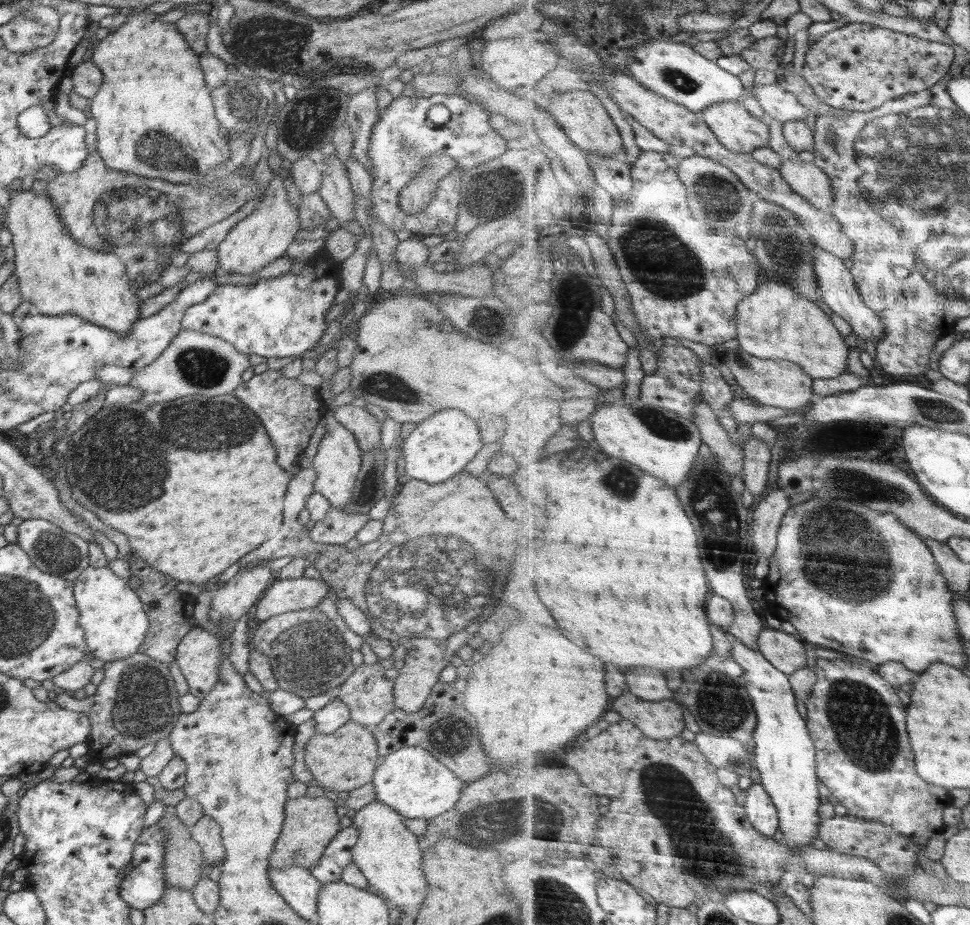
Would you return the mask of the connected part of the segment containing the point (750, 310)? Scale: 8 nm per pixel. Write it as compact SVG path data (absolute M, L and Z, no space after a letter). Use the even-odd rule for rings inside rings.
M770 280L758 288L754 296L748 296L741 302L738 310L738 326L740 326L738 340L741 349L762 356L762 358L774 358L774 360L791 360L804 366L814 378L838 378L848 371L850 360L850 339L842 336L842 332L834 326L834 320L826 314L816 302L804 298L794 285L782 282L782 280Z

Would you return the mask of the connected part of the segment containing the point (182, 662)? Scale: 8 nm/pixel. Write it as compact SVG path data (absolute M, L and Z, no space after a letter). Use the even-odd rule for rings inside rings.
M195 625L180 640L175 660L188 681L189 694L202 700L220 680L219 664L224 660L222 640Z

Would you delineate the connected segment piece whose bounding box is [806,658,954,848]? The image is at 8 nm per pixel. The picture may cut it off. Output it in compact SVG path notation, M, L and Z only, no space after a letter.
M819 658L815 671L818 683L806 705L818 750L819 779L848 808L848 814L880 819L925 848L932 836L948 826L945 812L954 798L949 788L920 778L906 728L908 708L896 688L882 674L849 659Z

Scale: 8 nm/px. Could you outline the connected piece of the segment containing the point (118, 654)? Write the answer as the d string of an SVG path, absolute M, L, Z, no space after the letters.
M88 565L74 581L73 588L74 600L76 609L80 613L78 625L84 629L84 639L92 656L96 658L99 664L107 663L114 660L122 660L128 656L139 652L142 642L146 639L150 622L148 615L144 610L144 605L140 597L134 592L133 588L121 576L116 576L107 566L102 568L94 568Z

